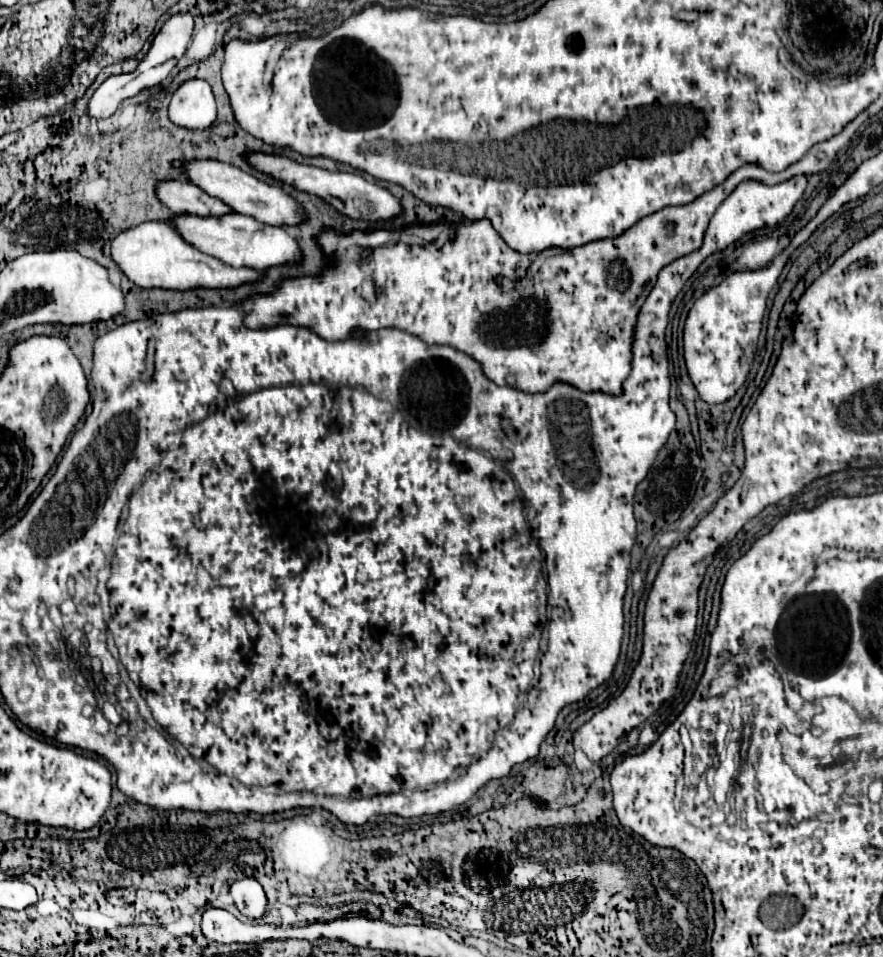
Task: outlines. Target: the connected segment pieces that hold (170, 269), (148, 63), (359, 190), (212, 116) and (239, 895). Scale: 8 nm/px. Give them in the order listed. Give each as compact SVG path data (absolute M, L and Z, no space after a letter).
M147 221L135 229L123 231L111 245L115 263L125 271L125 275L139 287L161 287L171 291L189 291L189 289L235 289L245 283L261 281L263 271L251 267L231 267L219 261L213 255L207 255L187 243L175 225L165 221Z
M185 13L185 15L173 15L163 27L161 31L155 35L153 45L147 53L147 57L137 65L137 69L133 73L121 73L121 75L113 75L109 79L105 79L101 83L101 87L95 91L95 95L89 101L89 115L95 119L105 119L109 115L113 115L117 111L117 107L121 105L121 101L131 99L135 95L139 95L141 91L147 91L151 87L161 85L169 73L173 71L173 67L177 65L177 61L183 57L187 43L191 39L191 31L193 31L193 15Z
M249 153L247 155L249 163L253 167L257 167L263 173L273 175L275 179L289 183L293 187L297 187L299 191L307 191L313 193L321 199L325 199L329 205L333 205L339 213L351 217L351 219L359 219L359 221L391 221L395 217L399 217L403 213L401 201L391 195L385 187L367 181L361 175L355 173L339 173L339 171L327 171L327 169L317 169L317 167L309 167L309 165L299 165L287 157L281 155L261 155L261 153Z
M191 79L183 83L171 99L169 119L183 129L207 129L217 119L215 97L207 81Z
M255 879L235 881L231 885L231 897L245 917L261 919L267 911L267 895Z

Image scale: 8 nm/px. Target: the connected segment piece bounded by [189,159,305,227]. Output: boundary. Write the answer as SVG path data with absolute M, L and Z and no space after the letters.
M207 159L205 163L189 163L189 181L197 183L197 187L201 187L213 197L225 199L225 203L229 203L229 207L233 207L235 213L251 215L261 223L277 227L297 227L305 221L303 207L295 201L293 195L289 195L279 185L269 185L229 163L217 163L211 159Z

